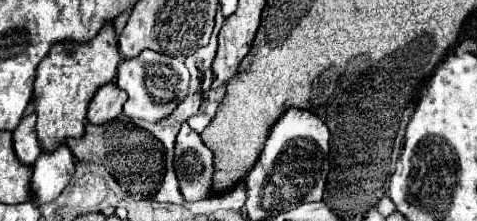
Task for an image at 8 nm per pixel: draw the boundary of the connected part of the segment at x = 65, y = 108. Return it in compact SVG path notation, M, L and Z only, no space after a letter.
M111 23L103 25L101 31L87 43L57 41L37 67L35 77L35 113L37 113L37 137L43 149L53 149L67 137L81 137L85 133L85 113L91 97L101 85L107 85L115 77L119 65L117 33Z

